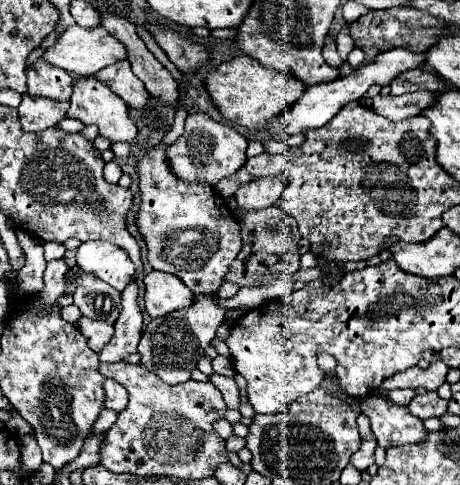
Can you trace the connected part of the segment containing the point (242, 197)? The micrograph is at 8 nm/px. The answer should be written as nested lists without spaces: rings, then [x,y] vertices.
[[[281,176],[272,177],[272,180],[260,178],[256,182],[248,182],[248,186],[240,186],[240,190],[236,190],[234,196],[238,206],[244,212],[262,210],[262,208],[278,204],[286,183],[287,179]]]

